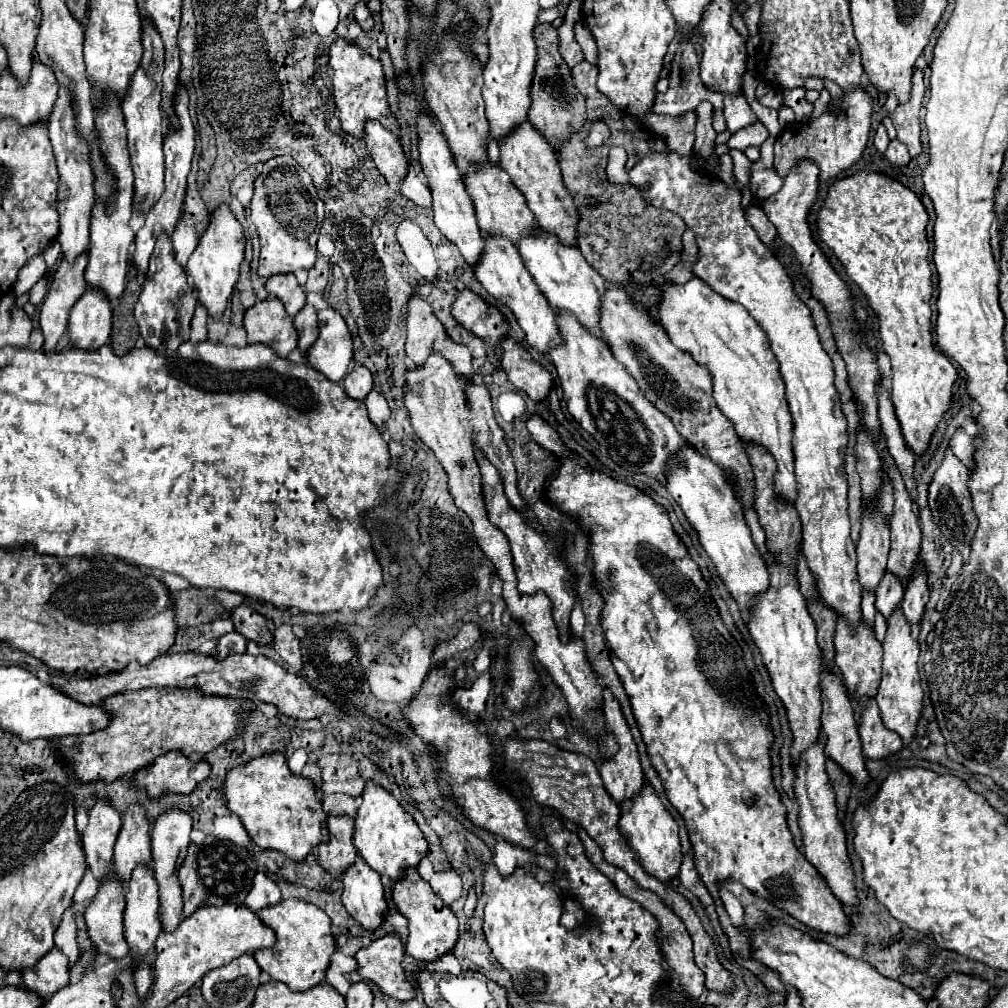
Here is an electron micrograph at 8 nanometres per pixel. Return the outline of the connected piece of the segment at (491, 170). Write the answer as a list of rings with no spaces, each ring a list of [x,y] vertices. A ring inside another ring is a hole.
[[[487,163],[485,167],[471,167],[469,175],[465,177],[465,187],[473,199],[477,221],[483,233],[491,237],[507,237],[513,245],[517,245],[523,237],[533,235],[535,229],[539,227],[531,209],[525,203],[523,193],[511,183],[511,177],[507,175],[507,171],[499,169],[497,165]]]

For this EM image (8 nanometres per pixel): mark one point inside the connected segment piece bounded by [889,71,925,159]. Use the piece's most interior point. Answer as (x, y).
(905, 118)

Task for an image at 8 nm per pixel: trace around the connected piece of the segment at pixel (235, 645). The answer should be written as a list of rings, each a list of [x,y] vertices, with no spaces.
[[[237,631],[233,633],[227,633],[219,639],[219,645],[217,645],[217,655],[223,659],[227,657],[229,653],[245,653],[245,645],[247,645],[247,639],[243,639],[243,635],[239,635]]]

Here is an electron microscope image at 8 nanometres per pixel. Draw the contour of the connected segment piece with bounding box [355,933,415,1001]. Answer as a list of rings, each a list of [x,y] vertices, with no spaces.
[[[397,933],[375,939],[369,947],[363,947],[355,953],[359,963],[357,973],[363,979],[373,981],[385,995],[397,1001],[409,1001],[415,997],[415,989],[405,977],[401,967],[405,949]]]

